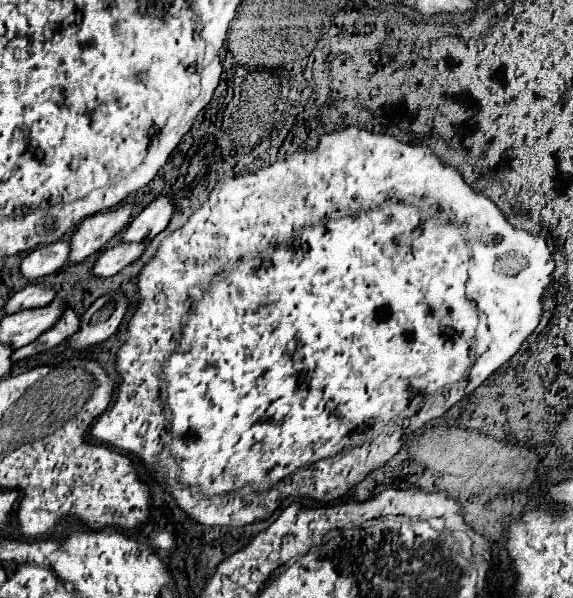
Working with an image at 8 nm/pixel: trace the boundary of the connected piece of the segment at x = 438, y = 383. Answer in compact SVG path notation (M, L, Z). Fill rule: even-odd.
M345 127L345 129L339 129L339 131L329 131L329 133L323 133L323 135L321 135L321 137L319 137L319 143L317 143L317 147L315 147L315 149L311 149L311 151L297 151L297 153L293 153L293 155L289 155L289 157L287 157L287 159L281 159L281 161L275 161L275 163L271 163L271 165L267 165L267 167L261 167L261 169L259 169L259 171L255 171L255 173L247 173L247 175L239 175L239 177L231 177L231 179L225 179L225 181L221 181L221 183L223 183L223 185L221 185L221 187L223 187L223 189L221 189L221 187L219 187L219 185L217 185L217 189L213 189L213 191L211 191L211 193L209 193L209 195L207 195L207 201L205 201L205 203L203 203L203 207L201 207L201 209L197 209L197 211L195 211L195 213L193 213L193 215L191 215L191 217L189 217L189 221L187 221L187 223L185 223L185 225L183 225L183 227L181 227L181 229L177 229L177 231L175 231L175 233L173 233L173 235L169 235L169 237L165 237L165 239L163 239L163 243L161 243L161 247L159 247L159 249L157 249L157 253L155 253L155 257L153 257L153 259L151 259L151 263L149 263L149 265L145 265L145 267L143 267L143 269L141 269L141 273L139 273L139 275L141 275L141 287L139 287L139 289L137 289L137 295L139 295L139 305L137 305L137 309L135 309L135 313L133 313L133 317L131 317L131 319L129 319L129 323L127 323L127 333L129 333L129 337L127 337L127 341L125 341L125 343L123 343L123 345L121 345L121 347L119 347L119 351L117 351L117 373L119 373L119 377L121 377L121 383L119 383L119 385L117 385L117 397L115 397L115 403L113 403L113 405L111 405L111 407L107 407L107 411L105 411L105 413L103 413L103 415L101 415L101 417L99 417L99 419L97 419L97 421L95 421L95 423L93 423L93 425L91 425L91 429L89 429L89 435L91 435L91 437L93 437L93 439L97 439L97 441L101 441L101 443L105 443L105 445L113 445L113 447L115 447L115 449L117 449L117 447L119 447L119 449L121 449L121 451L125 451L125 453L131 453L131 455L135 455L135 457L139 457L139 459L141 459L141 461L143 461L143 465L153 465L153 461L155 461L155 459L157 459L157 455L159 455L159 453L161 453L161 449L163 449L163 441L161 441L161 435L163 435L163 433L165 433L165 429L163 429L163 415L167 415L167 411L165 411L165 407L163 407L163 405L161 405L161 401L159 401L159 385L161 385L161 379L163 379L163 383L165 383L165 391L167 391L167 407L169 407L169 413L171 413L171 421L169 421L169 435L171 435L171 441L169 441L169 443L167 443L167 445L165 445L165 449L167 449L167 453L169 453L169 455L171 455L171 457L173 457L173 459L175 459L175 463L177 463L177 465L179 465L179 471L177 471L177 481L179 481L179 483L181 483L181 485L187 485L187 487L185 487L185 489L183 489L183 495L179 495L179 497L175 497L175 501L177 501L177 505L179 505L179 507L181 507L181 509L183 509L183 511L185 511L185 513L187 513L187 515L189 515L189 517L191 517L191 519L193 519L193 521L197 521L197 523L201 523L201 525L209 525L209 527L225 527L225 525L227 525L227 527L243 527L243 525L251 525L251 523L255 523L255 521L265 521L265 519L267 519L267 517L269 517L269 515L271 515L271 513L273 513L273 511L275 511L275 509L277 509L277 507L279 507L279 499L281 499L281 493L285 493L285 495L297 495L297 497L307 497L307 499L311 499L311 501L319 501L319 503L331 503L331 501L335 501L335 499L339 499L339 497L343 497L343 495L345 495L345 493L347 493L347 491L349 491L349 489L353 489L353 487L355 487L355 485L357 485L357 483L361 483L361 481L363 481L363 479L365 479L365 477L367 477L367 475L369 475L369 473L371 473L371 471L375 471L375 469L379 469L379 467L383 467L383 465L385 465L385 463L387 463L387 461L389 461L389 459L393 459L393 457L395 457L395 455L397 455L397 453L399 453L399 451L401 451L401 448L402 448L402 447L403 447L403 446L404 446L404 445L405 445L405 444L406 444L406 442L407 442L407 441L408 441L408 440L409 440L409 439L410 439L410 438L411 438L411 437L412 437L412 435L414 435L414 434L415 434L415 433L416 433L416 432L417 432L417 429L421 429L421 427L424 427L424 426L425 426L425 425L426 425L426 424L428 424L428 423L429 423L429 421L432 421L432 420L433 420L433 419L436 419L436 418L439 418L439 417L441 417L441 416L443 416L443 414L444 414L444 413L445 413L445 412L446 412L446 411L447 411L447 409L449 409L449 407L453 407L453 405L455 405L455 403L457 403L457 401L461 401L461 400L462 400L462 399L463 399L463 397L467 397L467 395L469 395L469 394L470 394L470 393L473 393L473 391L475 391L475 389L477 389L477 387L479 387L479 385L481 385L481 383L483 383L483 381L485 381L485 380L486 380L486 379L487 379L487 378L488 378L488 377L489 377L489 376L490 376L490 375L491 375L491 373L493 373L493 371L497 371L497 369L499 369L499 367L501 367L501 365L503 365L503 363L507 363L507 361L509 361L509 359L511 359L511 357L513 357L513 355L515 355L515 353L517 353L517 351L519 351L519 347L521 347L521 345L523 345L523 341L525 341L525 339L527 339L527 337L529 337L529 335L531 335L531 333L533 333L533 331L535 331L535 327L537 327L537 325L539 325L539 321L541 321L541 315L543 315L543 301L541 301L541 299L543 299L543 297L545 297L545 289L547 289L547 287L549 287L549 285L551 285L551 279L553 279L553 277L551 277L551 275L553 275L553 271L555 271L555 259L553 259L553 253L551 253L551 251L549 251L549 247L547 247L547 241L545 241L545 239L543 239L543 237L539 237L539 235L531 235L531 233L529 233L529 231L523 231L523 229L515 229L515 227L513 227L513 225L511 225L511 223L509 223L509 221L507 221L507 219L505 219L505 215L503 215L503 211L501 211L501 209L499 209L499 207L497 207L497 205L495 205L495 203L493 203L493 201L491 201L491 199L489 199L489 197L485 197L485 195L483 195L483 193L477 193L477 191L473 191L473 189L471 189L471 187L469 187L469 185L467 185L467 183L465 183L465 179L463 179L463 175L461 175L461 173L459 173L459 171L457 171L457 169L455 169L455 167L449 167L449 165L445 165L445 163L443 163L443 161L441 161L441 159L439 159L439 155L437 155L437 153L435 153L435 151L433 151L433 149L431 149L431 147L427 147L427 145L407 145L407 143L401 143L401 141L397 141L397 139L395 139L395 137L391 137L391 135L383 135L383 133L371 133L371 131L367 131L367 129L359 129L359 127ZM425 197L431 197L431 201L435 201L435 203L437 203L437 207L439 207L439 209L441 209L441 211L445 211L445 213L447 213L447 217L451 217L451 221L453 221L453 223L451 223L451 221L449 221L449 219L443 219L443 217L441 217L441 215L439 215L439 211L435 211L435 207L433 207L433 209L423 209L423 201L425 201ZM455 223L465 223L465 229L477 229L477 233L479 233L479 237L477 237L477 241L471 241L471 243L469 243L469 241L467 241L467 239L465 239L465 235L463 235L463 229L461 229L461 225L455 225ZM469 247L471 247L471 249L473 249L473 253L475 253L475 255L473 255L473 265L471 265L471 269L469 269L469 281L467 281L467 261L469 261L469 259L471 259L471 251L469 251ZM217 273L221 273L221 279L217 279L217 283L209 283L209 279L211 279L211 277L213 277L213 275L217 275ZM191 287L201 287L201 299L199 299L199 301L195 301L195 303L191 303L191 301L189 301L189 289L191 289ZM479 314L484 314L484 315L485 315L485 316L486 316L486 322L487 322L487 325L489 325L489 333L490 333L490 335L491 335L491 342L492 342L492 340L493 340L493 343L491 343L491 347L489 347L489 351L487 351L487 353L485 353L485 355L481 355L481 357L476 357L476 356L475 356L475 351L474 351L474 345L473 345L473 344L474 344L474 341L475 341L475 335L476 335L476 330L475 330L475 329L477 329L477 325L479 325ZM429 399L431 399L431 402L432 402L432 405L434 405L434 406L435 406L435 407L431 407L431 405L429 405L429 407L427 407L427 409L421 409L421 408L423 408L423 407L424 407L424 405L425 405L425 403L426 403L426 402L427 402L427 401L428 401L428 400L429 400ZM189 487L191 487L191 489L195 489L195 491L197 491L197 493L199 493L199 495L205 495L205 497L209 497L209 499L195 499L195 497L191 497L191 495L193 495L193 493L191 493L191 489L189 489ZM239 491L249 491L249 493L261 493L261 495L249 495L249 497L245 497L245 495L241 495L241 493L239 493Z

